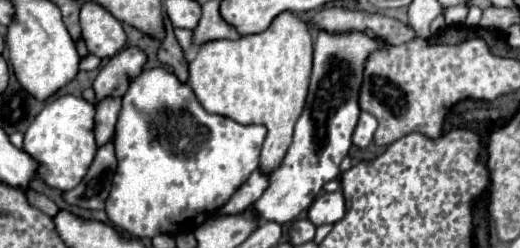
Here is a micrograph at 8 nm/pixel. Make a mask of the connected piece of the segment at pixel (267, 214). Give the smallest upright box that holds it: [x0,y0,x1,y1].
[253,31,387,223]

